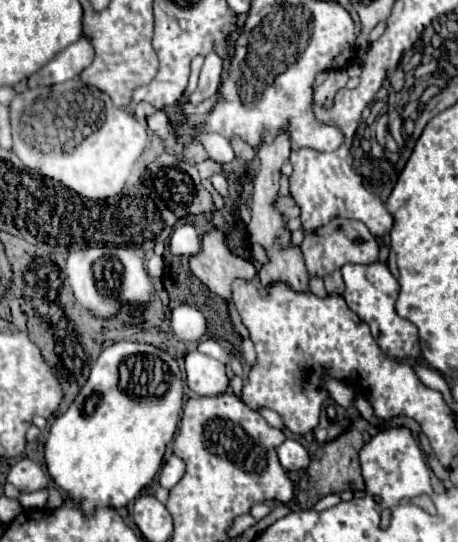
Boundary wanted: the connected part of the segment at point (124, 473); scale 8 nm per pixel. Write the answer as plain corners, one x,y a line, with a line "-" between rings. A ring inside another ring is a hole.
124,340
102,350
102,354
92,366
88,382
82,386
72,406
62,416
58,416
50,428
50,436
46,440
46,462
54,482
66,494
70,494
70,498
78,500
84,512
94,510
94,506
126,506
158,472
166,452
166,444
174,438
180,420
182,394
184,392
180,368
176,360
164,350
152,344
-
88,398
98,398
98,404
92,414
84,412
84,402

